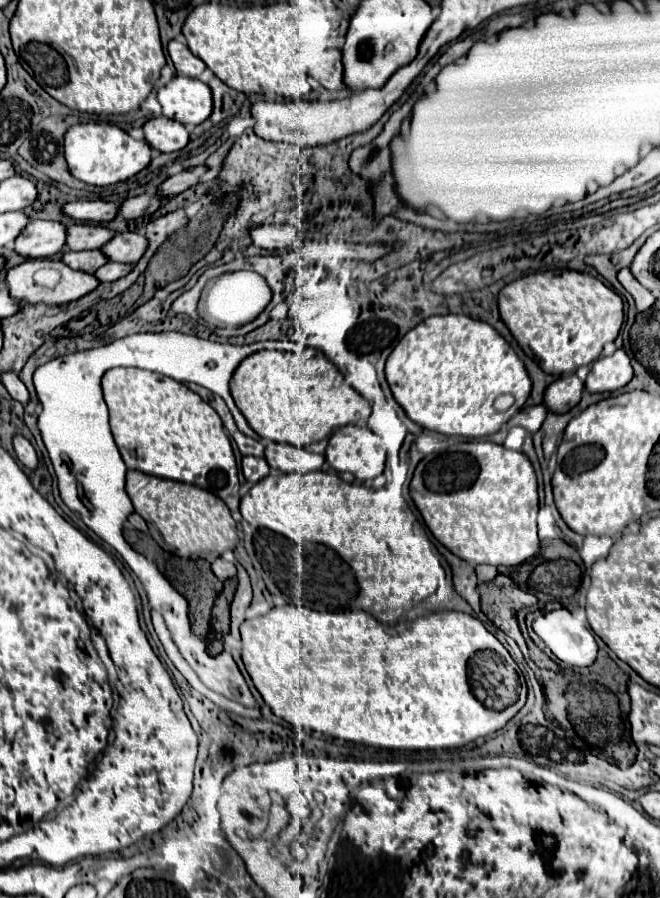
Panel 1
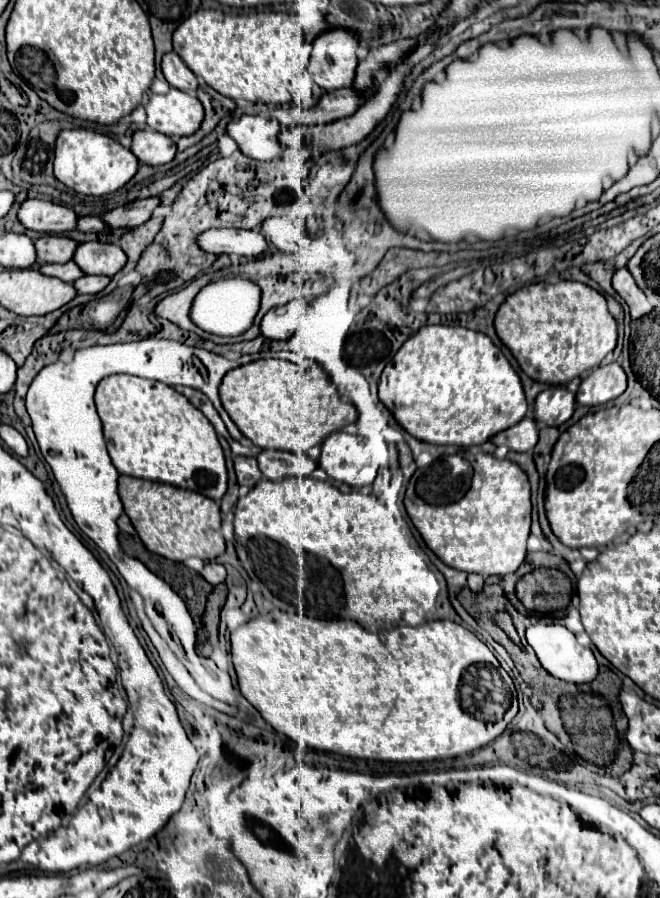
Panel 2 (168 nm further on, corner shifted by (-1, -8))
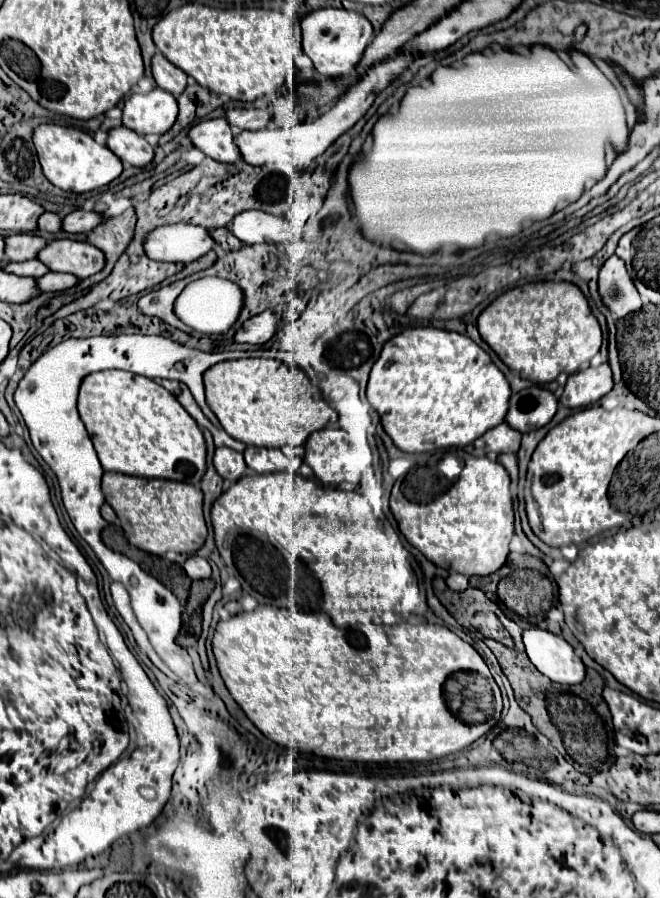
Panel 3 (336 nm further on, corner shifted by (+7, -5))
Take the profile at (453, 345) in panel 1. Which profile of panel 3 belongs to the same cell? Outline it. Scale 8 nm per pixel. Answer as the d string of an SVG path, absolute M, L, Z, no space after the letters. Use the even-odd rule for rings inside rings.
M414 327L398 333L384 345L380 359L370 371L366 397L378 411L384 431L398 449L406 453L424 453L438 447L466 447L488 429L504 423L512 389L490 355L468 335L436 327Z

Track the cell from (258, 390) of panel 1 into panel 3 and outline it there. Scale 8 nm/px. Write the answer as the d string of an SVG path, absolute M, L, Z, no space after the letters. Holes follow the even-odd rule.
M236 359L218 363L216 367L208 369L208 373L204 373L204 385L206 385L206 401L220 419L226 433L246 445L254 447L304 445L310 433L324 429L332 417L334 425L338 421L336 409L322 399L318 385L300 367L288 367L286 363L276 359Z

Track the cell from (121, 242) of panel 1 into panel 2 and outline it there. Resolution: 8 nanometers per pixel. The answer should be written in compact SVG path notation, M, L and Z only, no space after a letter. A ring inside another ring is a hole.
M84 242L78 244L72 262L78 264L78 268L84 274L104 274L104 276L114 276L118 270L122 270L122 266L126 264L126 254L118 244L104 244L104 242Z

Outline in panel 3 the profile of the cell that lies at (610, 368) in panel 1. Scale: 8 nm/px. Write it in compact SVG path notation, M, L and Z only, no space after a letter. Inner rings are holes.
M602 363L598 367L588 367L586 371L578 371L568 377L560 403L572 409L586 407L590 403L596 403L606 393L610 393L612 387L614 381L608 363Z

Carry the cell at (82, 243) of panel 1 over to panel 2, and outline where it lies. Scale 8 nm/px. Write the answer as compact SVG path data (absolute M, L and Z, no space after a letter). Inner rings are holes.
M40 236L34 240L36 242L36 256L38 262L68 262L72 260L72 252L76 250L76 242L66 238L66 236Z

